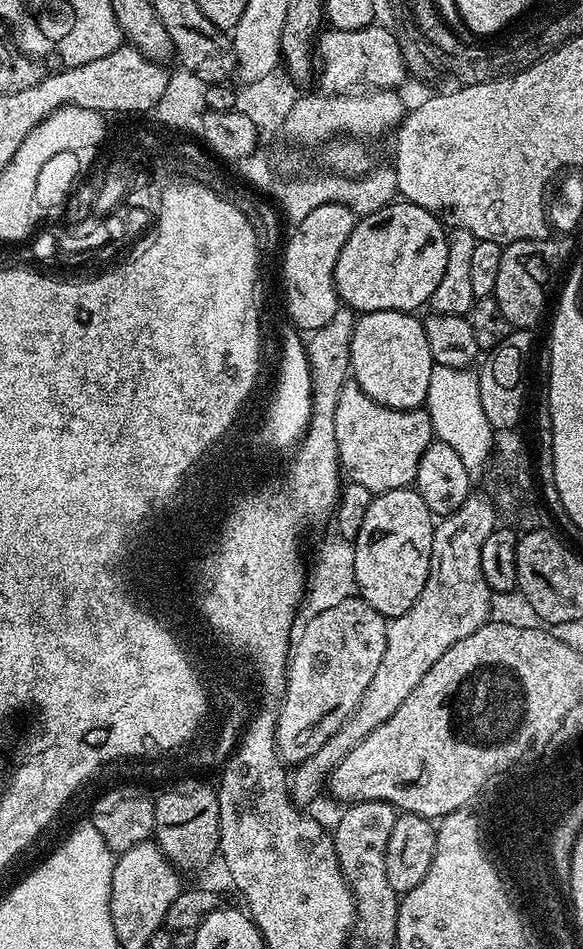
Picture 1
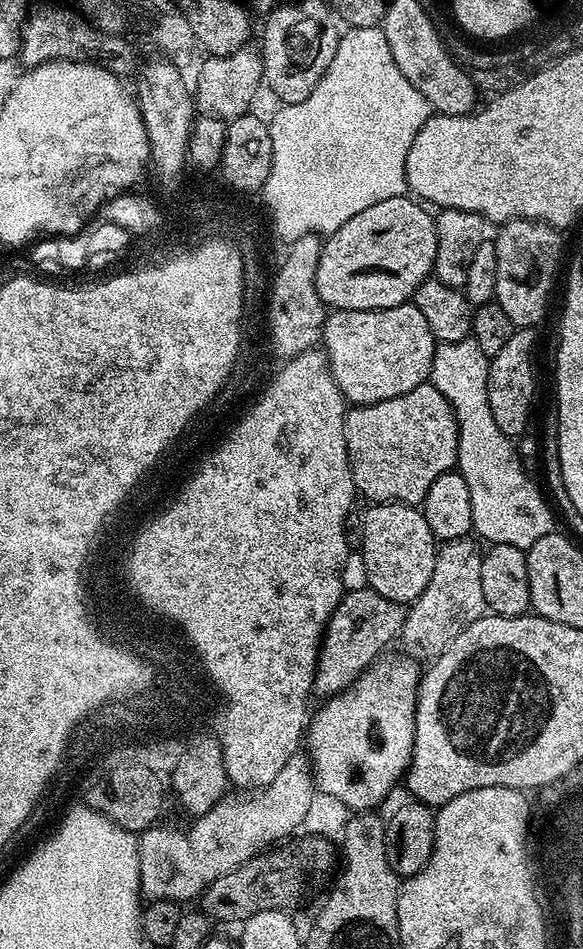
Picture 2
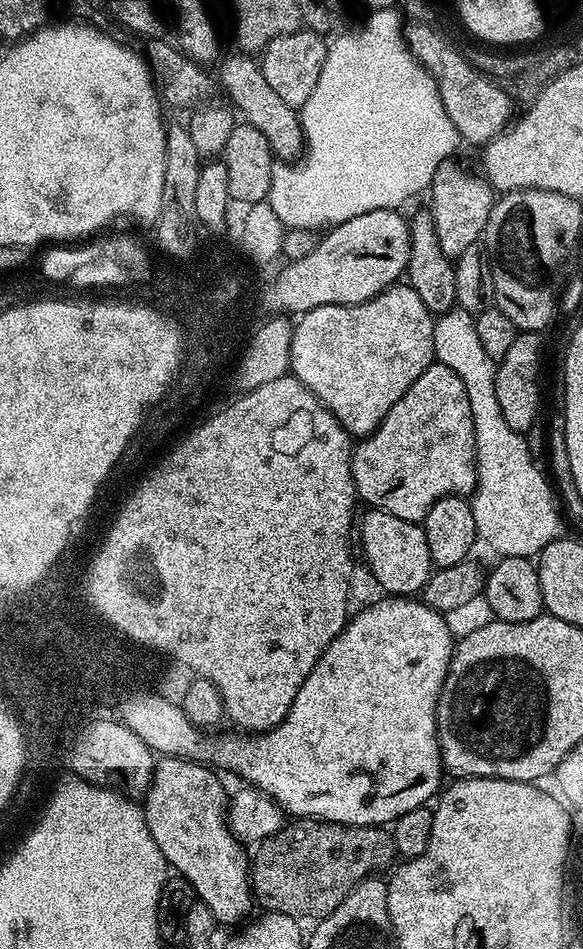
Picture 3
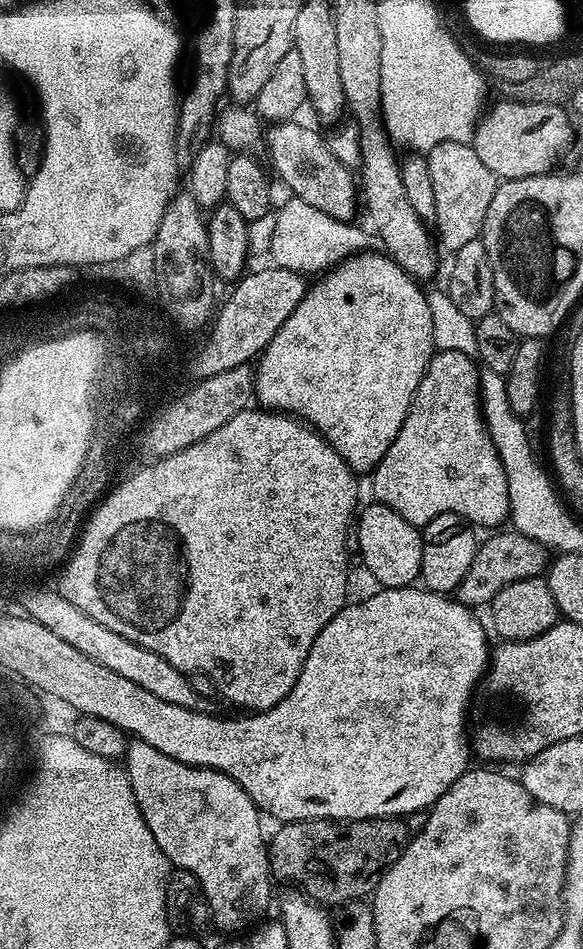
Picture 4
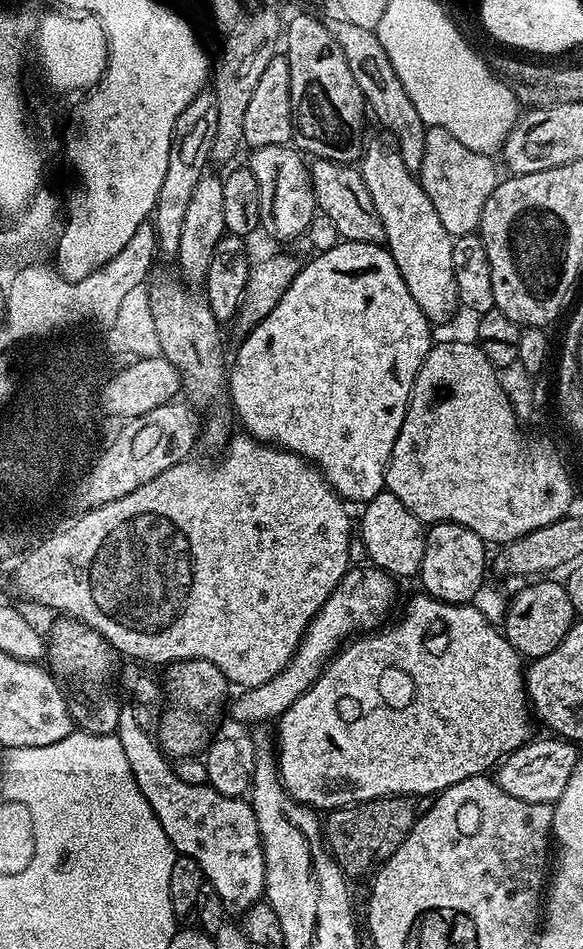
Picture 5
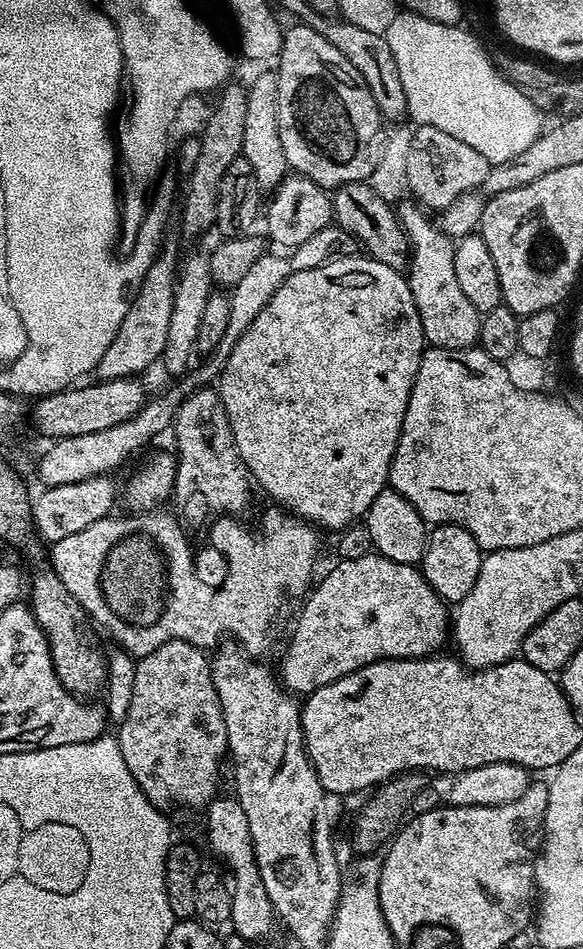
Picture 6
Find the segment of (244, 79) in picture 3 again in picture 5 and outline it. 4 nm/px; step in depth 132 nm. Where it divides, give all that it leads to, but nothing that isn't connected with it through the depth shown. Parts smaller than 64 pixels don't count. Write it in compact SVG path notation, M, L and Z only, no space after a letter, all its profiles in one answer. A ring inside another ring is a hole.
M313 159L310 164L312 189L317 209L336 227L337 237L354 242L380 244L384 239L384 227L374 210L374 198L362 182L359 167L339 164L333 160Z

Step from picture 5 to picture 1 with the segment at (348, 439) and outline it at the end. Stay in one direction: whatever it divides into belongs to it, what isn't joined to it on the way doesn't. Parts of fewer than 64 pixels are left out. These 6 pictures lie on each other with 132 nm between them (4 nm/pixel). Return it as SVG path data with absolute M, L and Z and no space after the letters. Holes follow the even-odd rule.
M365 312L357 319L350 342L351 379L374 402L409 412L427 398L433 368L423 323L410 312Z

